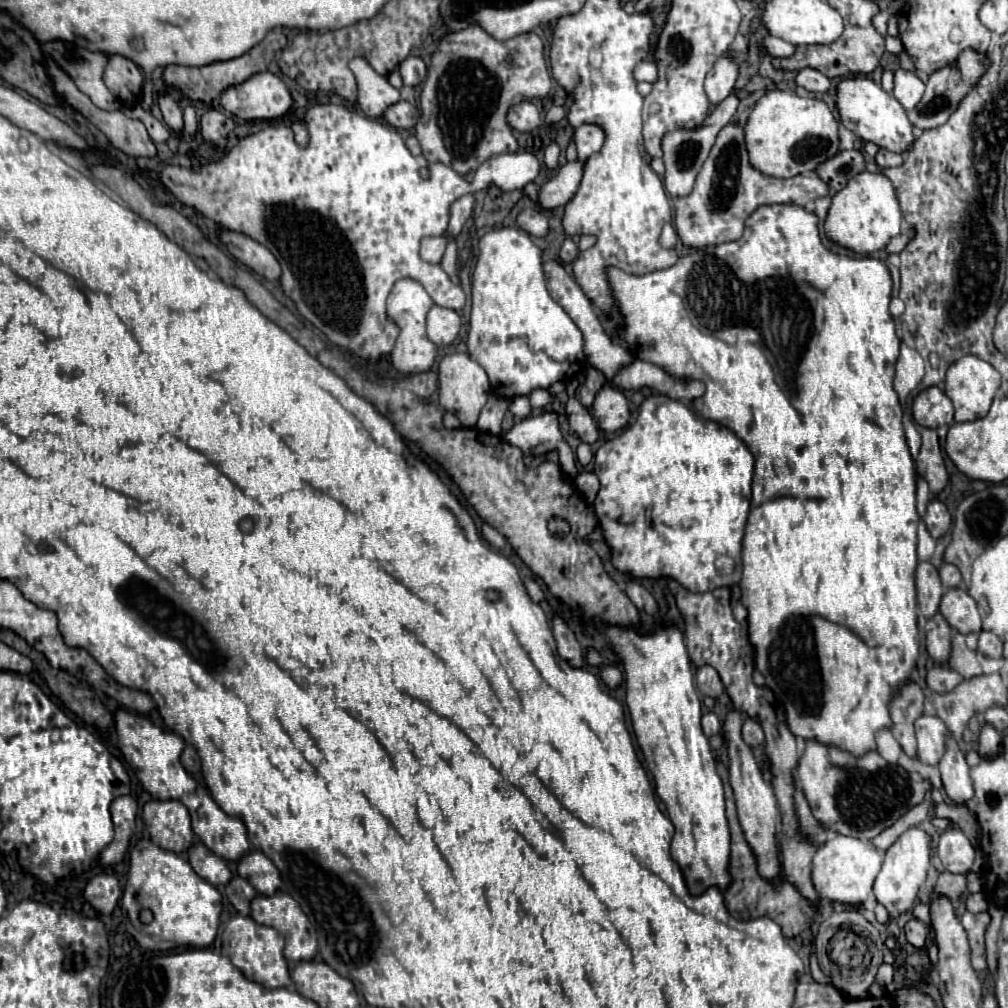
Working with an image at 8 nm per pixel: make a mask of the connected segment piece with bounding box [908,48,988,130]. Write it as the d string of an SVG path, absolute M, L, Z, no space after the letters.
M974 48L962 50L954 64L948 64L948 66L936 70L934 74L930 74L922 102L912 112L908 112L910 122L924 130L942 126L950 118L950 114L954 114L954 110L958 108L958 102L962 102L962 98L966 98L966 94L980 82L982 74L986 74L986 70L988 70L988 54L978 52Z

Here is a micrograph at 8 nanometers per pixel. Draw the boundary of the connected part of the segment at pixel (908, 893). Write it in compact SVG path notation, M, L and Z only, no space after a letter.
M910 828L886 850L882 870L878 872L878 876L874 880L874 896L888 910L888 914L894 918L908 912L914 906L918 890L926 882L926 872L930 866L928 842L930 842L930 838L924 830Z

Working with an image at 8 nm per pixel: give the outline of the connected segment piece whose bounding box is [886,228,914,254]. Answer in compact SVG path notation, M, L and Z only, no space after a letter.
M906 228L902 234L894 236L888 246L886 246L886 252L888 254L900 254L904 248L906 248L906 242L910 242L910 238L914 238L914 230L912 228Z

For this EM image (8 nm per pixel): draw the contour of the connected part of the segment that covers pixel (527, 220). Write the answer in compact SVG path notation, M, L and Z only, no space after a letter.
M526 208L518 214L518 226L528 232L530 236L536 238L544 238L548 234L548 218L544 216L544 212L536 210L536 208Z

